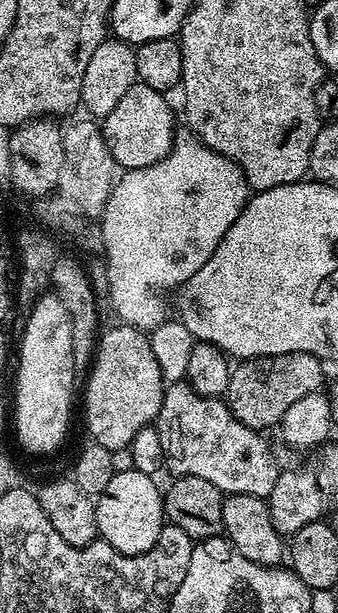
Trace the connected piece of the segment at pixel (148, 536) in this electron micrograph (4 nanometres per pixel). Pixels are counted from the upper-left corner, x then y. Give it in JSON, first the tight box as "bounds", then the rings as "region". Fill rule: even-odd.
{"bounds":[96,470,166,555],"region":[[[132,470],[113,474],[101,495],[96,496],[97,534],[104,542],[124,555],[147,553],[166,522],[163,491],[157,488],[157,479],[152,475]]]}

